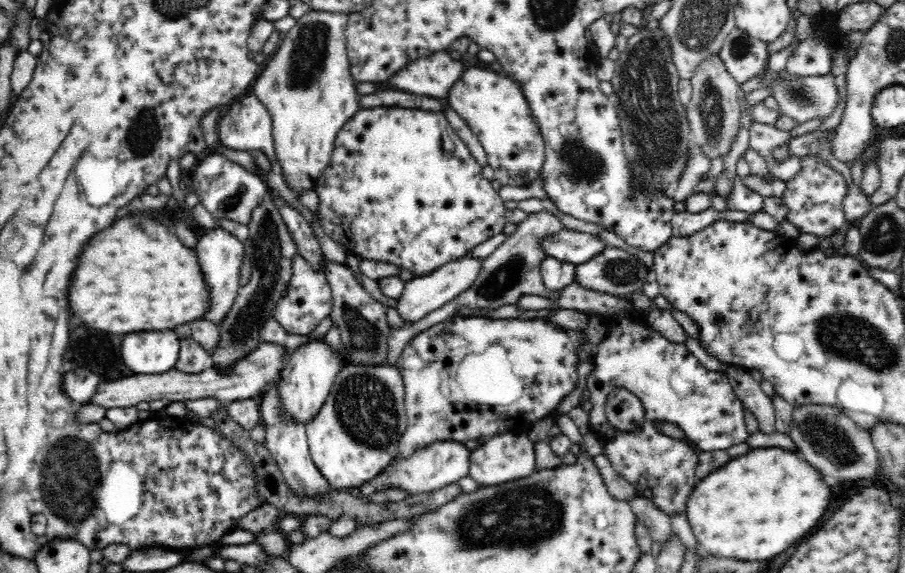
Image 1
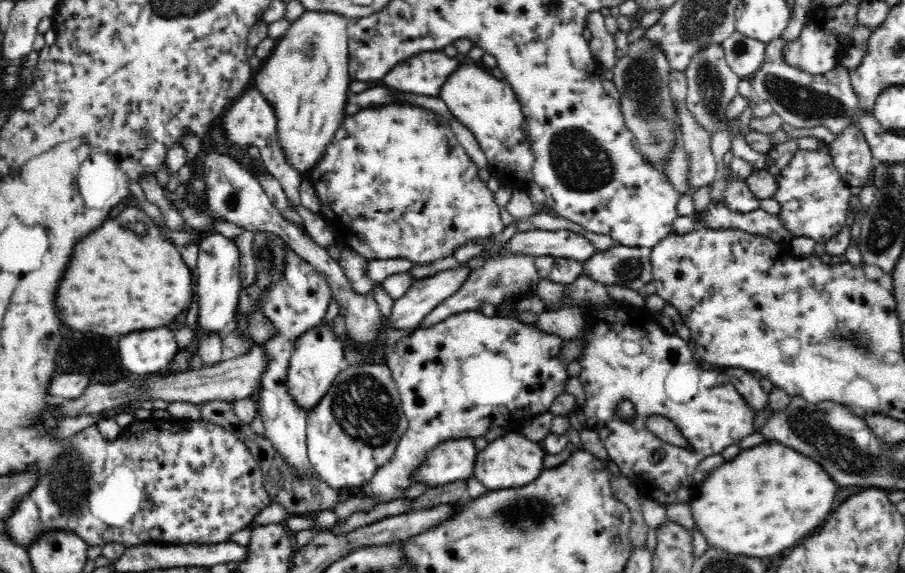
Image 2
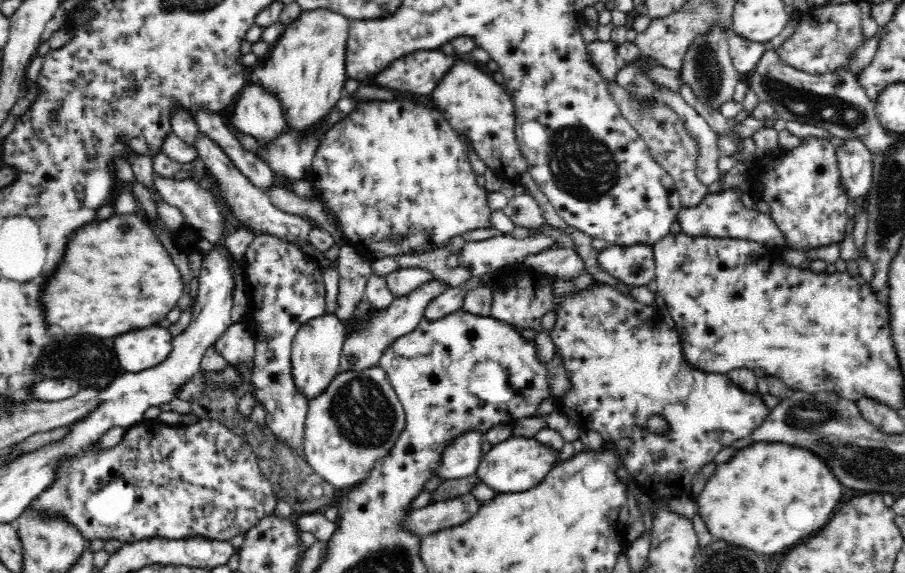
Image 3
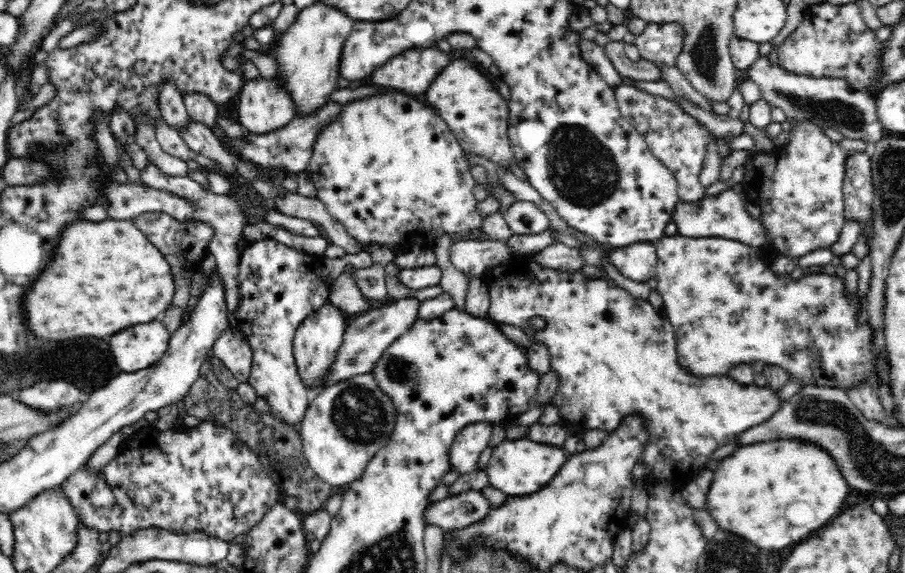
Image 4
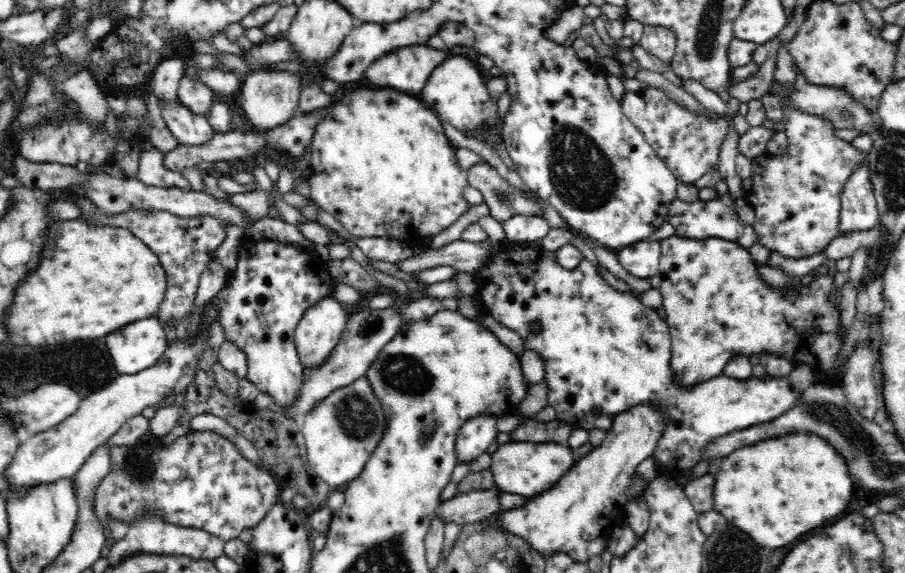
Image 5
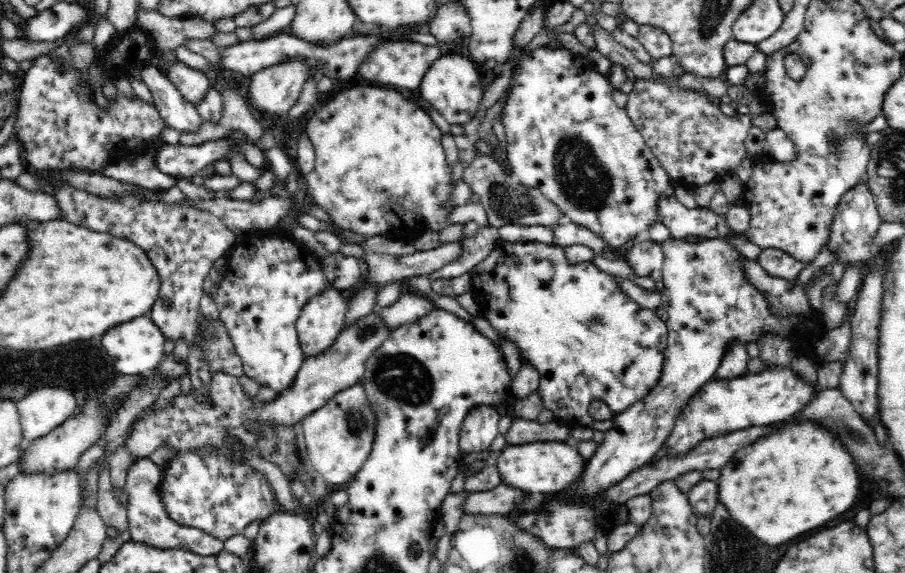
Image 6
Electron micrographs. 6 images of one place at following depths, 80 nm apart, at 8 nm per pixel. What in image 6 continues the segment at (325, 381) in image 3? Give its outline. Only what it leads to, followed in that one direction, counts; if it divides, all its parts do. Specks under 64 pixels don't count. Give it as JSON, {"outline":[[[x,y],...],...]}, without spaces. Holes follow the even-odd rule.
{"outline":[[[332,284],[308,300],[296,323],[305,356],[320,354],[336,342],[344,328],[346,304],[342,290]]]}

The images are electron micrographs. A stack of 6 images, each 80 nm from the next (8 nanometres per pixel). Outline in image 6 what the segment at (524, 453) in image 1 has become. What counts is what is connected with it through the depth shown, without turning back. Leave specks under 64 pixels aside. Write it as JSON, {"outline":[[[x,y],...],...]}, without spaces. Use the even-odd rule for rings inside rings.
{"outline":[[[532,442],[507,447],[497,458],[502,483],[526,492],[560,493],[573,487],[583,475],[587,465],[576,447],[567,442]]]}

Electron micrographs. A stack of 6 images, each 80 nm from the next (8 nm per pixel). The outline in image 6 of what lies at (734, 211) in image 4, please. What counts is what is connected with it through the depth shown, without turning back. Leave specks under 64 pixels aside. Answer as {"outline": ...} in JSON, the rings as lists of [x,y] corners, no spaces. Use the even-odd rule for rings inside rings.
{"outline":[[[661,195],[657,203],[656,222],[669,229],[672,238],[687,236],[719,239],[736,235],[726,226],[726,217],[710,212],[707,207],[686,208],[674,195]]]}

